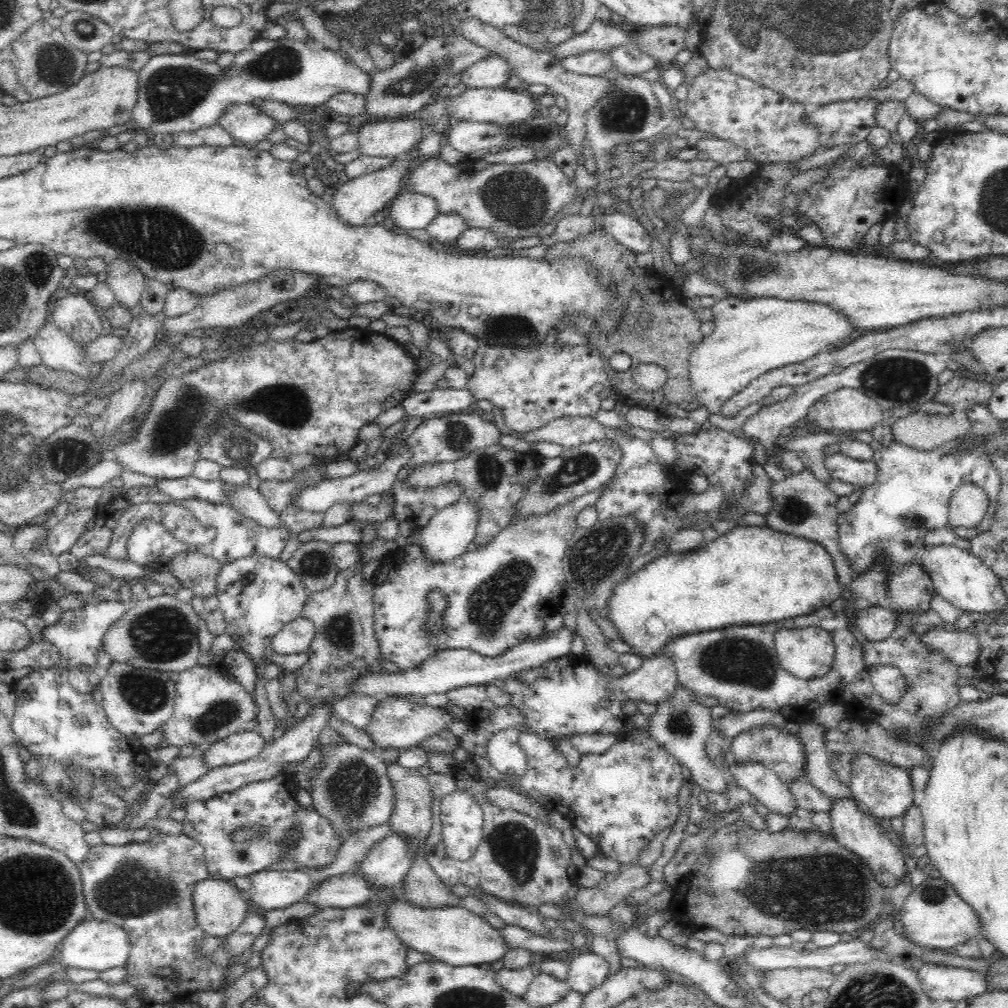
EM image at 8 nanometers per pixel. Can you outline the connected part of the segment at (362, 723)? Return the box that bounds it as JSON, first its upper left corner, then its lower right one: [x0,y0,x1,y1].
[333,695,380,731]

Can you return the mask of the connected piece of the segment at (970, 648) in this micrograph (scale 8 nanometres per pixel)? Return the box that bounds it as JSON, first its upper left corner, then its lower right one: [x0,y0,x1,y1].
[923,627,980,666]

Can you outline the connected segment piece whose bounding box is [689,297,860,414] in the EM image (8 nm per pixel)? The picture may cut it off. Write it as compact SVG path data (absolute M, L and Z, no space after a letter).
M729 297L717 300L710 309L714 314L714 332L694 348L689 377L696 398L712 414L719 414L729 398L758 376L776 368L800 364L820 352L849 342L854 332L860 332L836 308L810 301L774 297L745 301Z

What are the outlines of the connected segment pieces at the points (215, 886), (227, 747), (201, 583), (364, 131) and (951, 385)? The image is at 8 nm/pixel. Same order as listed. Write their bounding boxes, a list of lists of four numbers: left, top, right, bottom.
[[192,878,247,937],[203,732,268,767],[165,550,222,599],[357,117,423,158],[934,376,992,410]]

